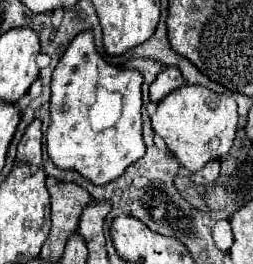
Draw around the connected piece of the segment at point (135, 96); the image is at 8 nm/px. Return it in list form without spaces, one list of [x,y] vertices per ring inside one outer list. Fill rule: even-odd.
[[[91,31],[79,33],[53,71],[49,109],[51,123],[47,129],[47,155],[53,165],[59,169],[75,169],[91,183],[105,185],[121,177],[129,165],[139,161],[145,153],[141,135],[141,83],[143,75],[139,71],[119,69],[103,61],[103,57],[95,51]],[[97,87],[123,95],[123,113],[119,121],[103,131],[93,131],[87,119],[87,111],[91,103],[95,103]]]

